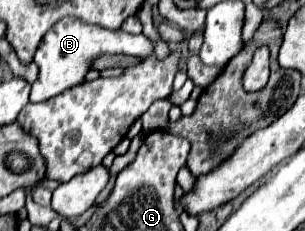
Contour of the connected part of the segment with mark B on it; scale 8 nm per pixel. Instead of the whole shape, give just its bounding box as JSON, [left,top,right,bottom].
[31,18,153,102]

